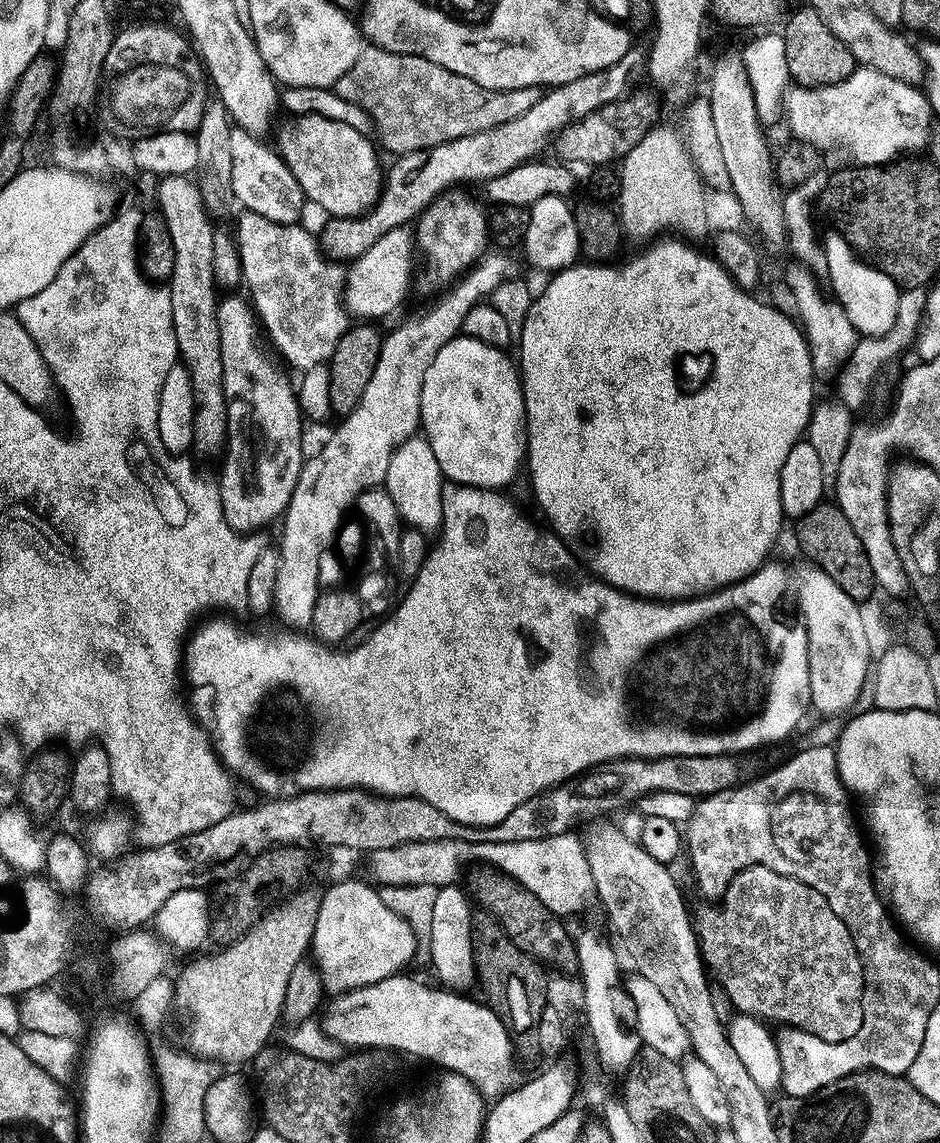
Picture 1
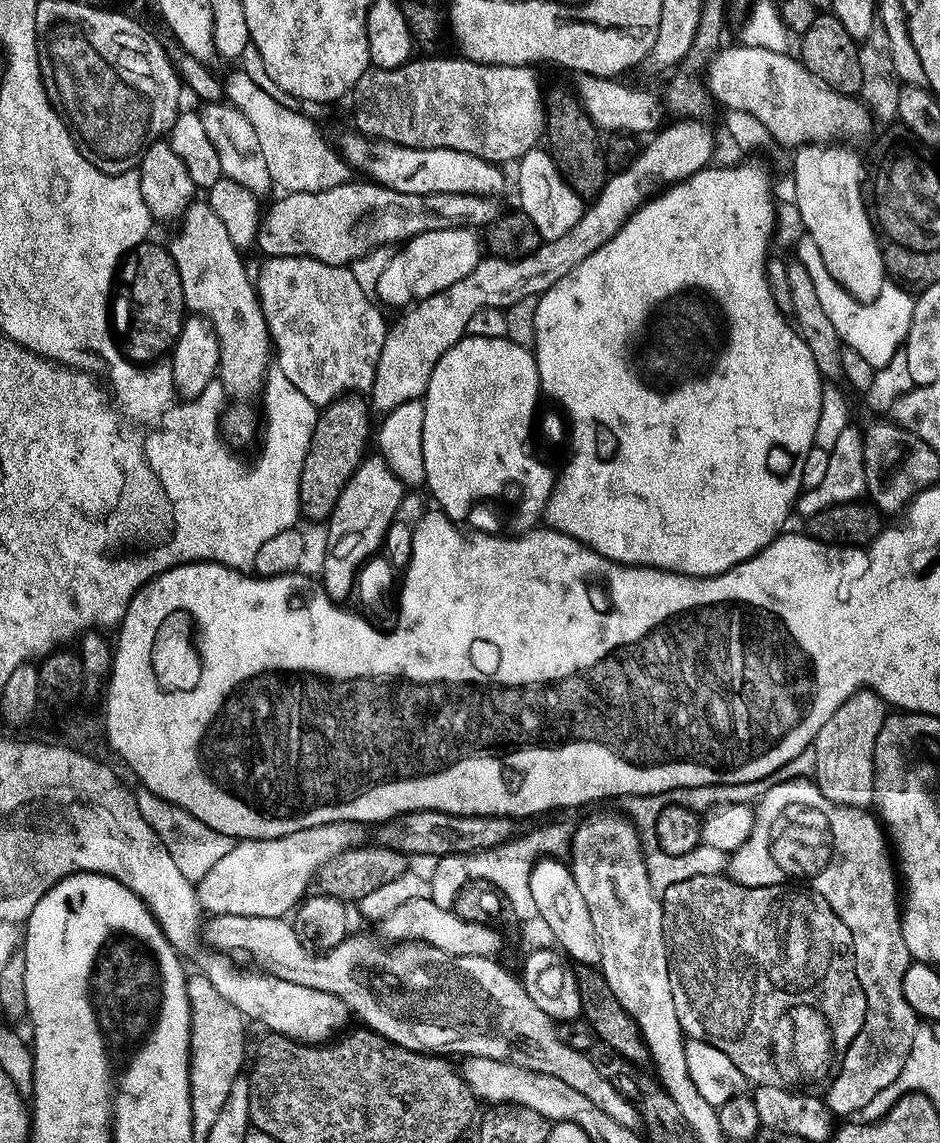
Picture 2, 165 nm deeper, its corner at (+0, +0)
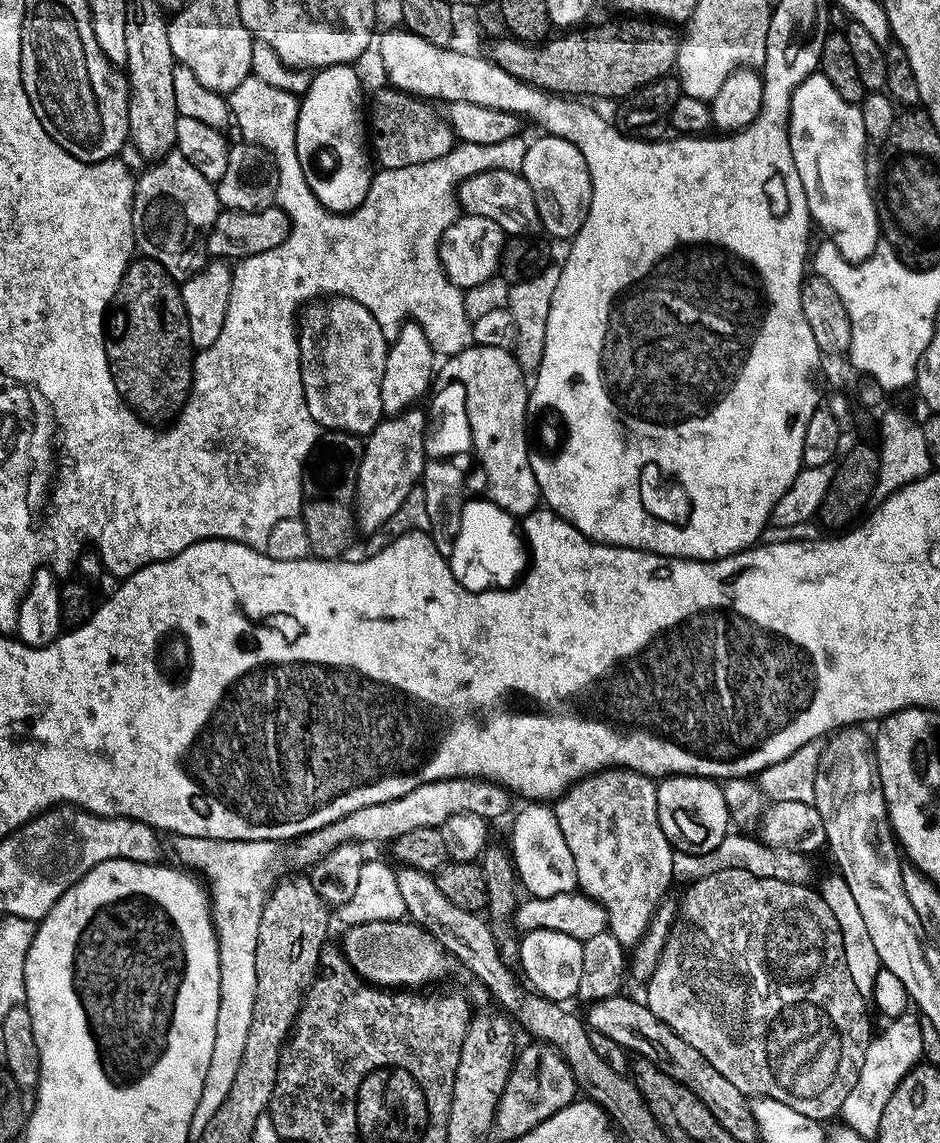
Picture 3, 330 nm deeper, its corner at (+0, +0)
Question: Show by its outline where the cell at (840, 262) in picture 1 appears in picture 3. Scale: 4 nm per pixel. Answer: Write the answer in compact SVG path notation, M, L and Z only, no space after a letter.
M813 74L806 82L795 85L788 100L788 137L790 150L794 154L794 166L798 166L798 178L802 178L802 190L806 190L806 206L812 215L813 225L824 231L823 235L838 246L842 258L857 264L875 254L882 240L882 229L878 215L877 201L872 201L872 192L868 189L868 168L865 148L868 144L866 127L860 104L851 104L834 90L830 78L823 74Z

